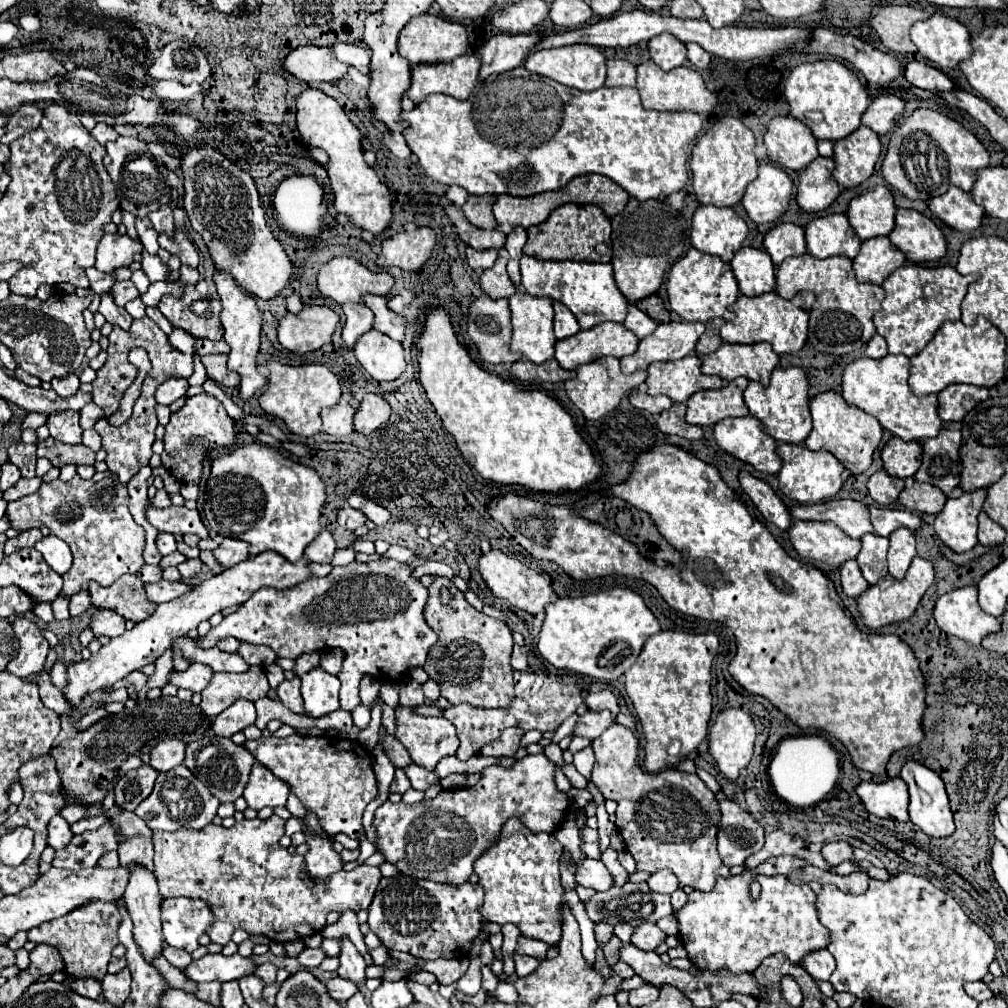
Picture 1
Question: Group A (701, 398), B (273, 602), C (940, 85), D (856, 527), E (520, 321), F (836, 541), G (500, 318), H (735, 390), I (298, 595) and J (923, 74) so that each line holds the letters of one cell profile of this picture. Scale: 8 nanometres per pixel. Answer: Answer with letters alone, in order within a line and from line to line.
A H
B I
C J
D
E
F
G

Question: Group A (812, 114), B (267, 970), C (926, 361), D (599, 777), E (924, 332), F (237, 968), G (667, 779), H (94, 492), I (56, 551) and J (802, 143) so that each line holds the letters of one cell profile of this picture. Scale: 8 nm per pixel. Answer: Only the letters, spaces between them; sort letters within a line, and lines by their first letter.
A
B
C
D G
E
F
H
I
J

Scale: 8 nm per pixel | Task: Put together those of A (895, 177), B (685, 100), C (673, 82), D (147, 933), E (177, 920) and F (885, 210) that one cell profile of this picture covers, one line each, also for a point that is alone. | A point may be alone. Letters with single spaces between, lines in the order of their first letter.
A
B C
D
E
F

